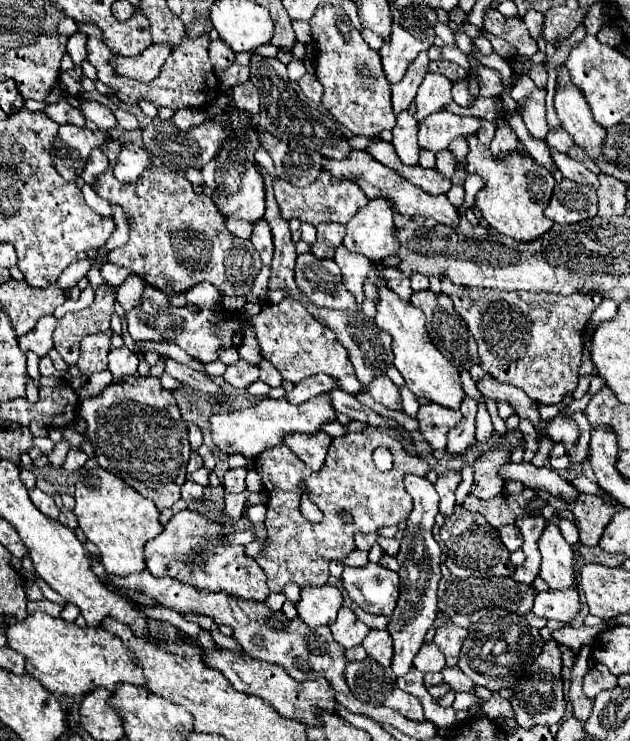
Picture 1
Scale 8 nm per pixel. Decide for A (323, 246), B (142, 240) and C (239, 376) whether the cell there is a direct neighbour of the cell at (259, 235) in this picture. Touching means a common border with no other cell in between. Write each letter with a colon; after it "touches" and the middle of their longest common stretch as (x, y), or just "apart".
A: apart
B: touches (257, 251)
C: apart

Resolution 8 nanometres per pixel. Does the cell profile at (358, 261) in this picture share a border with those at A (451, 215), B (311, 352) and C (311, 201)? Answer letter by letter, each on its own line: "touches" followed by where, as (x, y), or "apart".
A: apart
B: apart
C: apart

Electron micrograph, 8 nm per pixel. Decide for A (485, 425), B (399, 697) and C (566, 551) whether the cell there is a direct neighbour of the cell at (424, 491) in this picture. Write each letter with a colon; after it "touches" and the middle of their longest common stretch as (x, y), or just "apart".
A: apart
B: touches (394, 672)
C: apart

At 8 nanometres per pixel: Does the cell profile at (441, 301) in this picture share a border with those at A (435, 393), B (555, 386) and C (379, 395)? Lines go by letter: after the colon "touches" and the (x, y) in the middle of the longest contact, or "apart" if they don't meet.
A: touches (430, 338)
B: touches (465, 324)
C: apart

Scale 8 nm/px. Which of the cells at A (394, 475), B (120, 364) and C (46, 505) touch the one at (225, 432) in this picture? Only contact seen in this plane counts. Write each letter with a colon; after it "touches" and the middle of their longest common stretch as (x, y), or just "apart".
A: touches (266, 448)
B: apart
C: apart

